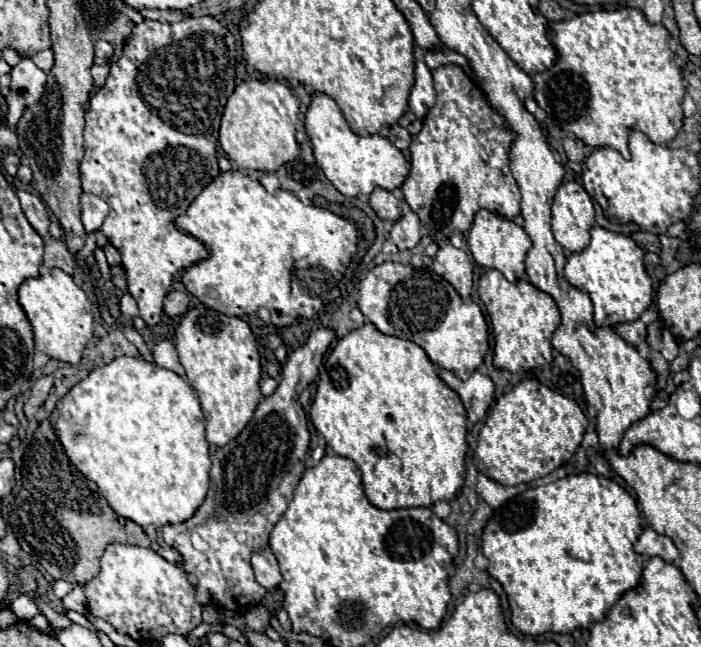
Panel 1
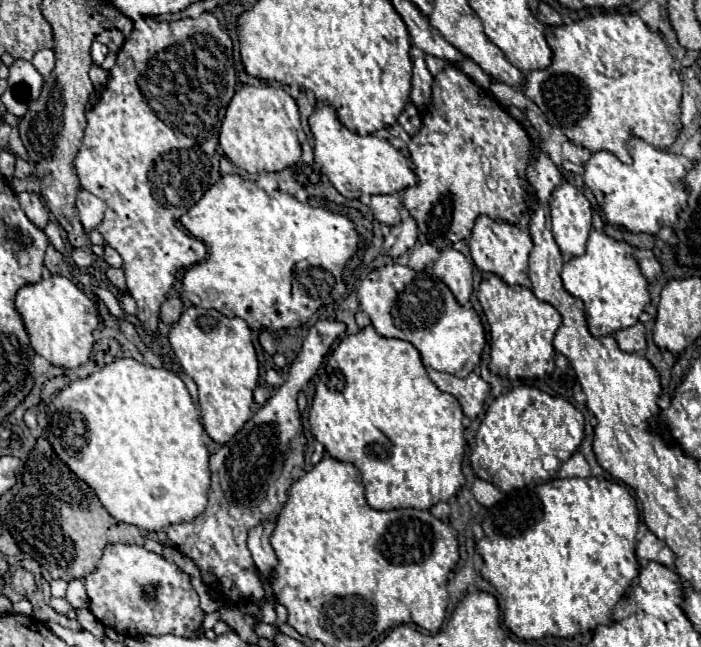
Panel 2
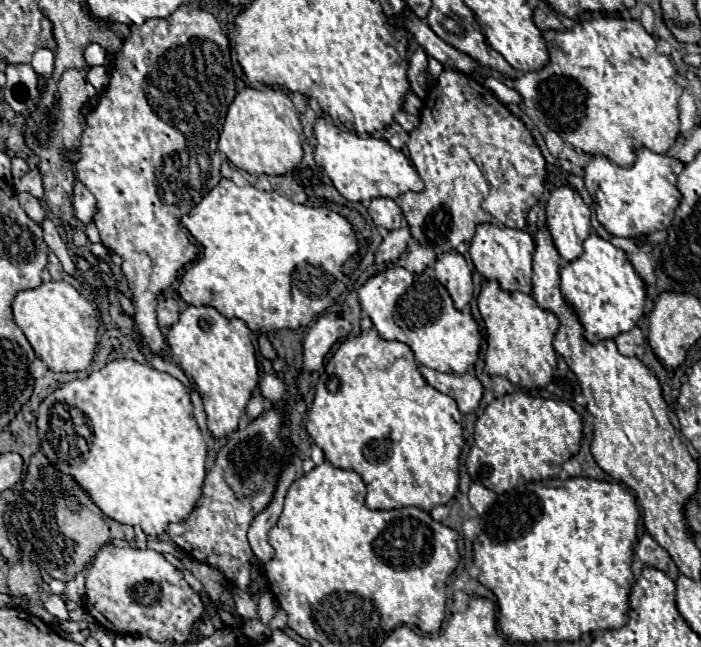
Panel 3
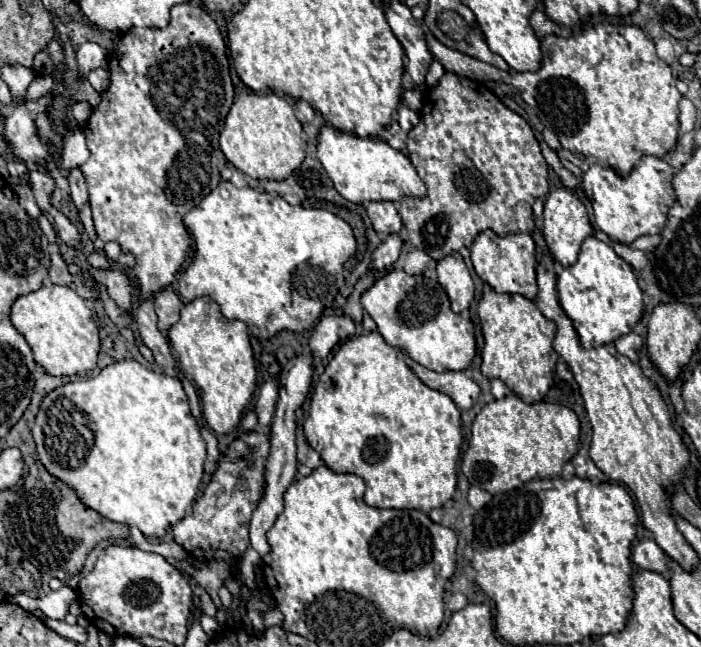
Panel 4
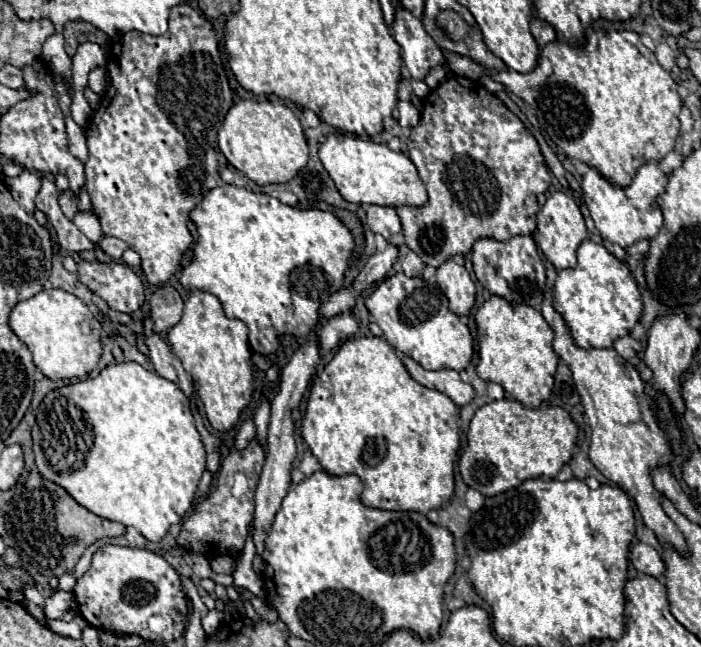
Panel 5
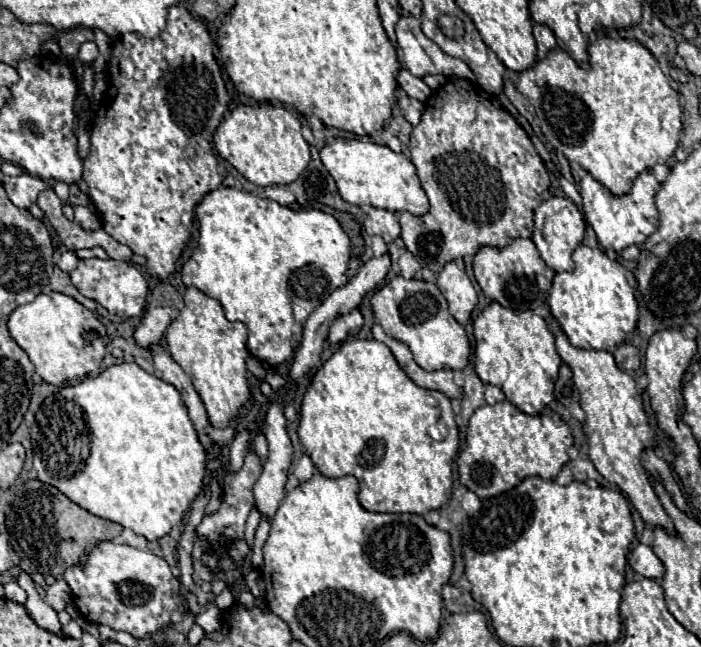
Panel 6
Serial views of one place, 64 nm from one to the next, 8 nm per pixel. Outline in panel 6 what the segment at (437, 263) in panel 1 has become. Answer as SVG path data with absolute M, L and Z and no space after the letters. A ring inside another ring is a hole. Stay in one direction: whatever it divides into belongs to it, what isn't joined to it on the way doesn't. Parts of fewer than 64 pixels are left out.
M448 262L438 274L438 288L450 304L450 314L458 324L466 324L478 304L478 294L466 272L456 262Z

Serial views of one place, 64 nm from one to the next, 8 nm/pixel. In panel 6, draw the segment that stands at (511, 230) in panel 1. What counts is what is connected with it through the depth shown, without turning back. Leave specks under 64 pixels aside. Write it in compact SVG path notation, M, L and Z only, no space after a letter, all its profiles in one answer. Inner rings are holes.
M514 240L502 250L496 248L480 248L474 256L474 276L480 284L484 296L498 302L504 308L512 310L532 310L546 316L546 292L550 292L550 280L546 276L544 262L536 256L536 246L532 240Z

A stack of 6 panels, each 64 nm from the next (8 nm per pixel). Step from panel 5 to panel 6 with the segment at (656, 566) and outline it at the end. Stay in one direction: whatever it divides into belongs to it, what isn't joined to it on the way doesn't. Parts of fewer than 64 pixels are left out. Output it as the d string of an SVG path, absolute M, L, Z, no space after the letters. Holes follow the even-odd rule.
M638 544L630 556L628 556L628 562L632 566L632 570L644 578L650 578L650 580L660 580L664 576L664 564L660 562L660 558L654 554L654 550L650 546L644 546L644 544Z

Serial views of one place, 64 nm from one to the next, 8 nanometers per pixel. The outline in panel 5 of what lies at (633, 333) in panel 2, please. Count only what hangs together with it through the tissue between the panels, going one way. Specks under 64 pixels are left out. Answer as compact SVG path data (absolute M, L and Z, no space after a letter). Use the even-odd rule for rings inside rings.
M624 336L620 340L616 340L614 344L614 350L618 352L618 356L622 356L630 366L638 366L640 358L638 358L638 352L640 352L640 342L634 340L632 336Z

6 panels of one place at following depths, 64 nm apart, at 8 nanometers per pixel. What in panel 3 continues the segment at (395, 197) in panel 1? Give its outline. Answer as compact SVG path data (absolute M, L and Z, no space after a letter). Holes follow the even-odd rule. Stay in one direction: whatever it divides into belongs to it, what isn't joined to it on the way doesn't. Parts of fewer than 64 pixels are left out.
M374 198L368 206L368 214L372 216L372 220L378 228L398 230L404 224L402 212L392 198Z

